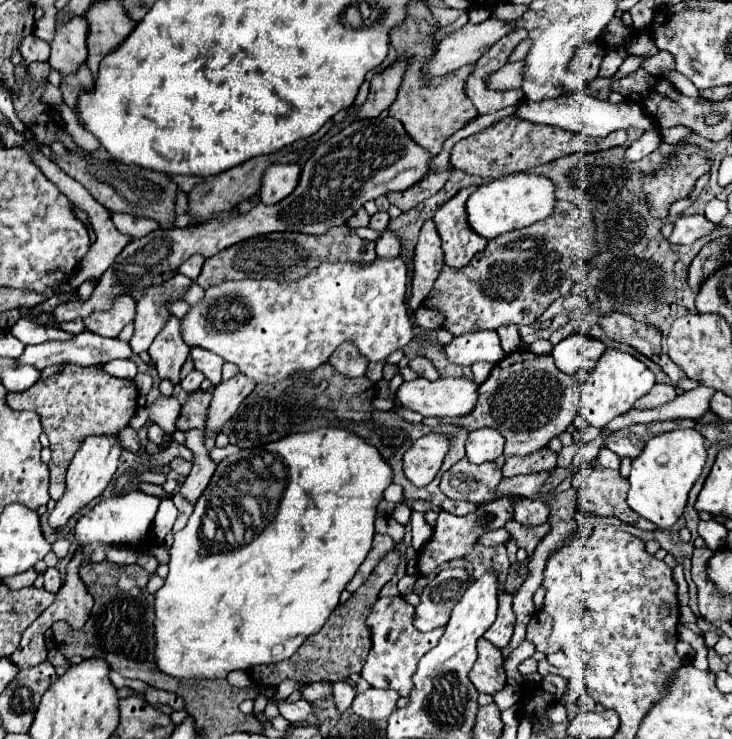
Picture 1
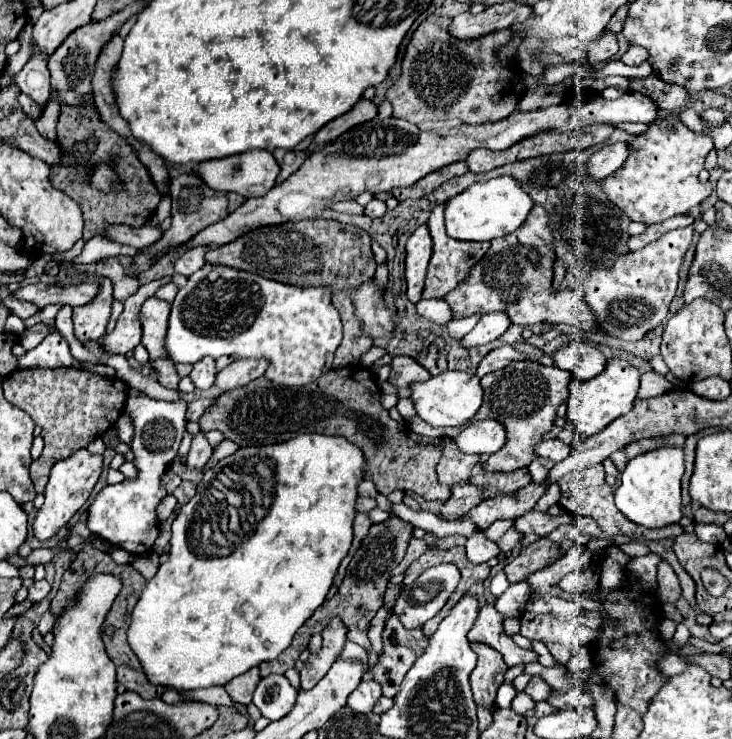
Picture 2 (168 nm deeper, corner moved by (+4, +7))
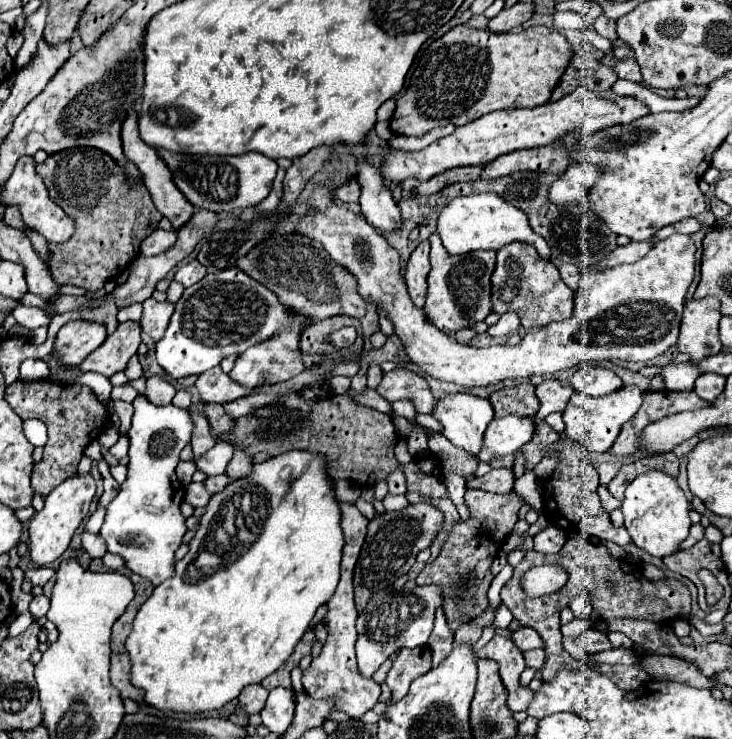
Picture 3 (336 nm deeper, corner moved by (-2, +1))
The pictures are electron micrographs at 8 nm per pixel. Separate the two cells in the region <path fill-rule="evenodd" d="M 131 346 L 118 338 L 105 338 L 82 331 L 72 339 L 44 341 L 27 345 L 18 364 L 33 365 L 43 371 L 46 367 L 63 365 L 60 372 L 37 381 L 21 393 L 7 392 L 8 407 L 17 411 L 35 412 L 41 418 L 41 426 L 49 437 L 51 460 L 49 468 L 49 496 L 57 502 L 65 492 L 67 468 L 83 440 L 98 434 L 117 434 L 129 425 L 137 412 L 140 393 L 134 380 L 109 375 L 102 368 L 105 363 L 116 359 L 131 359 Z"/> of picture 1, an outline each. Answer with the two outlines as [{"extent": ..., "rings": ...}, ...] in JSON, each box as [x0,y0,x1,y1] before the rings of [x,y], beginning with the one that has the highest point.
[{"extent":[16,330,132,371],"rings":[[[85,330],[77,333],[77,335],[69,340],[52,340],[36,345],[27,345],[16,362],[23,365],[33,365],[39,371],[43,371],[46,367],[60,364],[72,364],[82,367],[93,365],[104,366],[105,363],[116,359],[131,359],[132,355],[131,346],[127,342],[121,341],[118,338],[101,337]]]},{"extent":[7,364,140,502],"rings":[[[64,364],[60,372],[37,381],[21,393],[7,392],[8,407],[17,411],[35,412],[49,437],[51,460],[49,468],[49,496],[57,502],[65,492],[67,468],[83,440],[98,434],[117,434],[129,425],[137,412],[140,393],[134,380],[109,375],[102,366],[82,367]]]}]

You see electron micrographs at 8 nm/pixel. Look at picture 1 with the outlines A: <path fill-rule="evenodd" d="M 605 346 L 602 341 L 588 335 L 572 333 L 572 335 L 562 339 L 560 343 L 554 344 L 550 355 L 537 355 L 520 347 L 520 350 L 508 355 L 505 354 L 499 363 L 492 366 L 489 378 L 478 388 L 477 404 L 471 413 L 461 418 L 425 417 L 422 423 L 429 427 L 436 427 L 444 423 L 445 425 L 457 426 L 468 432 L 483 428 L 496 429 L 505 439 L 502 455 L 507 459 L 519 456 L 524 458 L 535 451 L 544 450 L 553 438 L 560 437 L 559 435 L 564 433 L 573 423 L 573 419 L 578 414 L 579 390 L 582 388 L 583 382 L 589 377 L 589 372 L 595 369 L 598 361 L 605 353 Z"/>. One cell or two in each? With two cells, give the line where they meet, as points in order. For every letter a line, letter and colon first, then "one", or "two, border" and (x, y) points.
A: two, border (551, 354), (554, 364), (563, 372), (574, 374), (579, 370), (585, 370), (588, 373)

